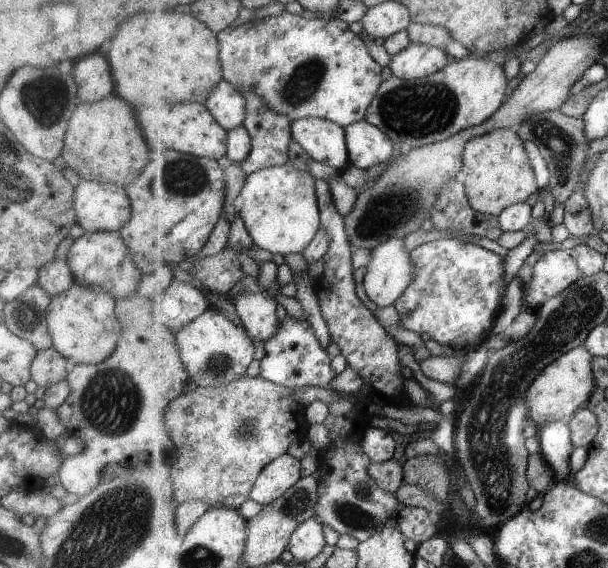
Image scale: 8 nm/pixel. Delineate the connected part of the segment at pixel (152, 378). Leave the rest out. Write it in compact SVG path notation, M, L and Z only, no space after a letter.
M160 323L121 327L115 349L109 357L100 363L75 365L68 370L65 379L69 385L69 395L54 411L59 421L65 425L66 433L83 441L83 449L78 454L64 456L56 476L67 493L78 497L87 495L99 485L105 465L123 465L125 461L129 461L129 457L137 463L165 461L175 449L173 439L167 435L165 427L166 411L171 401L181 395L193 393L199 387L181 361L173 331Z

